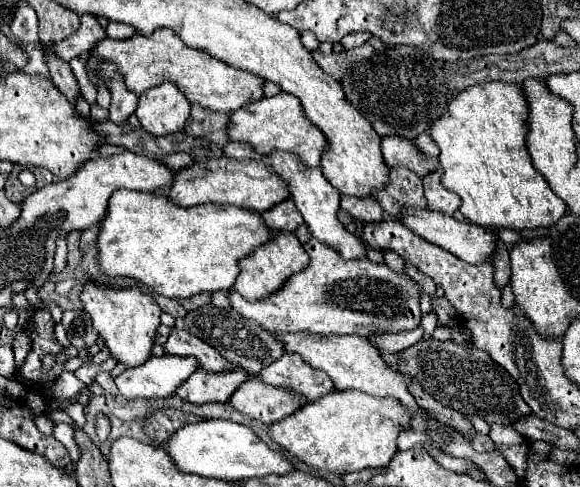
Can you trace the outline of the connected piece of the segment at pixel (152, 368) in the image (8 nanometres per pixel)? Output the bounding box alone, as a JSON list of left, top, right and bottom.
[115,353,199,399]

